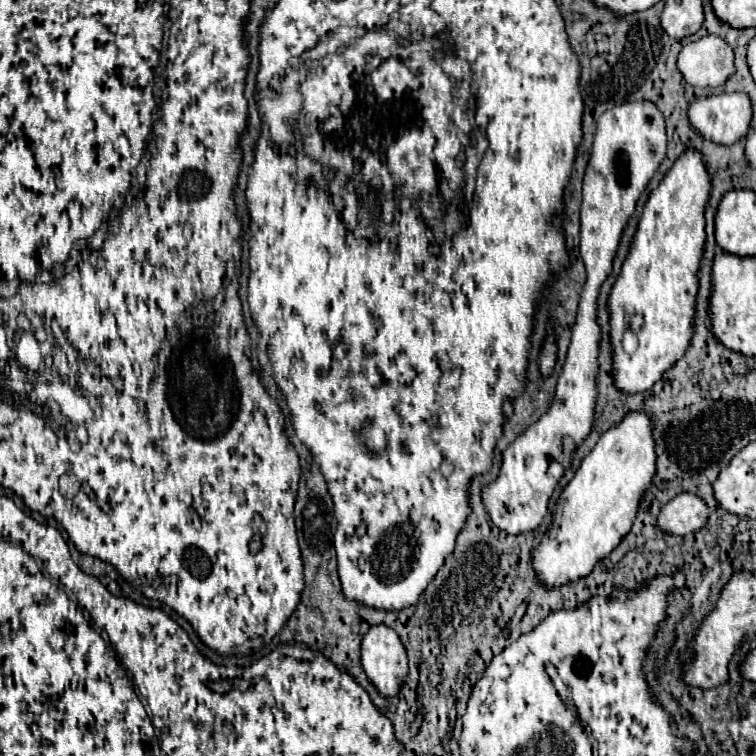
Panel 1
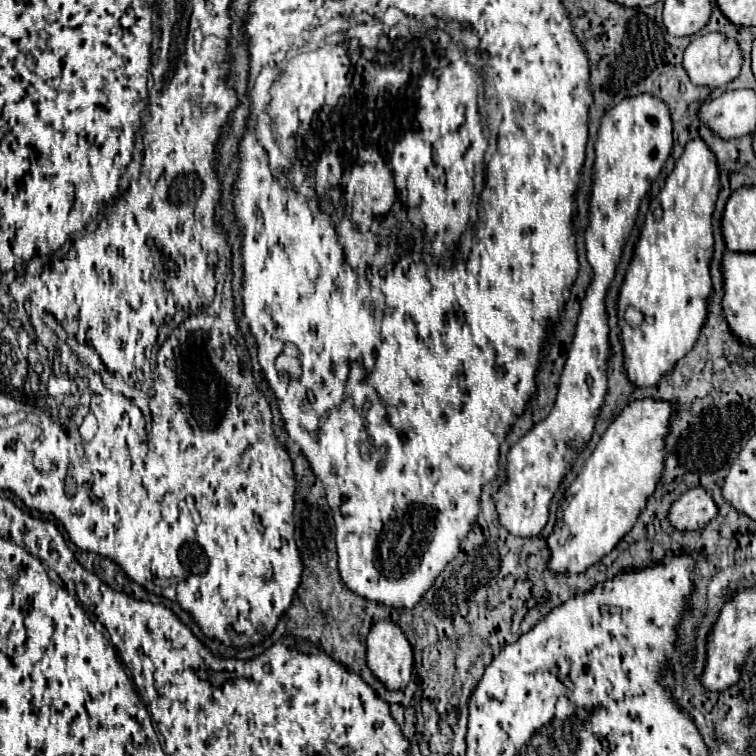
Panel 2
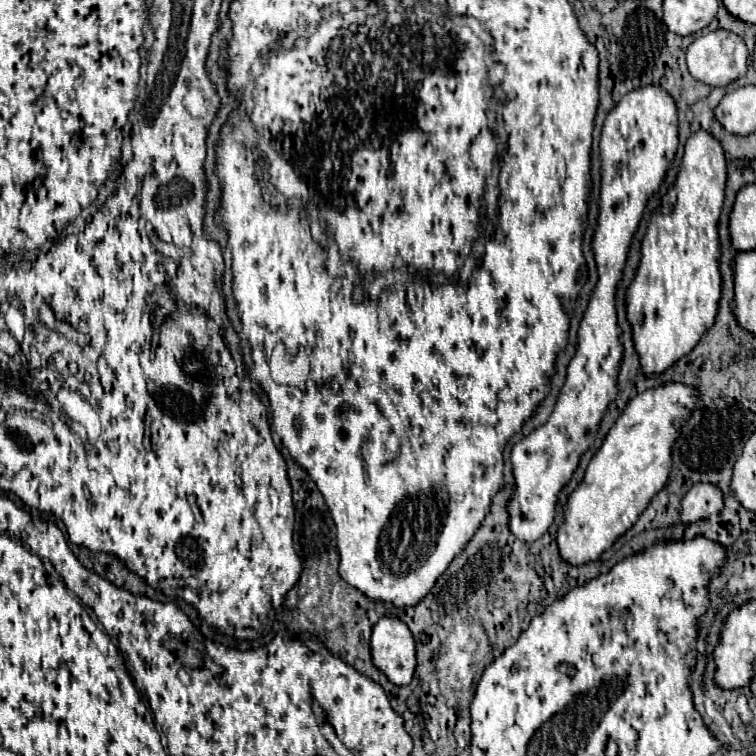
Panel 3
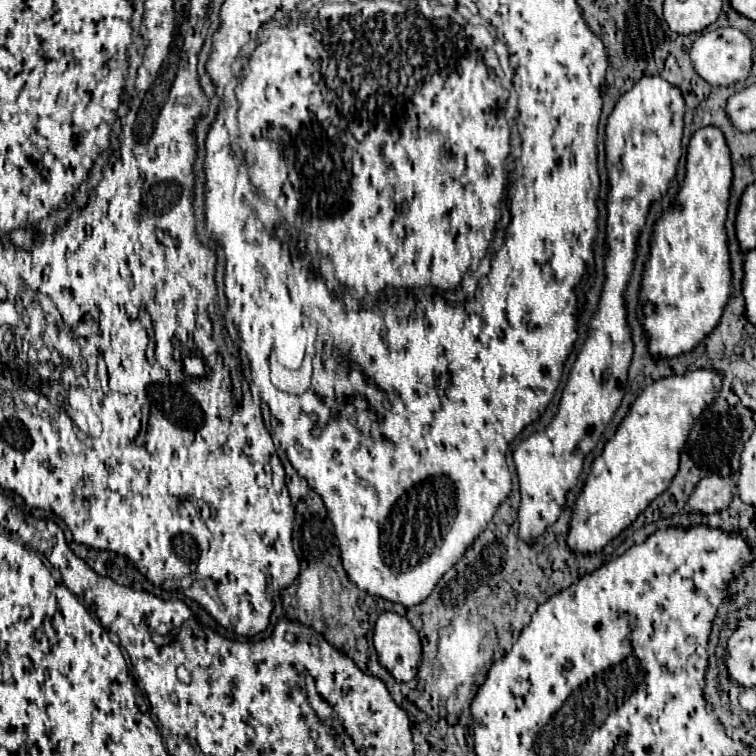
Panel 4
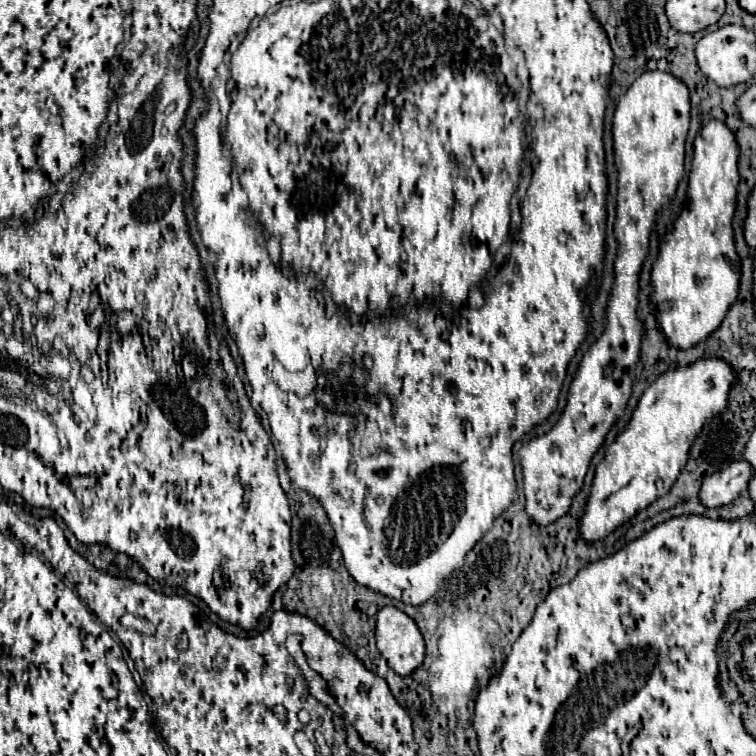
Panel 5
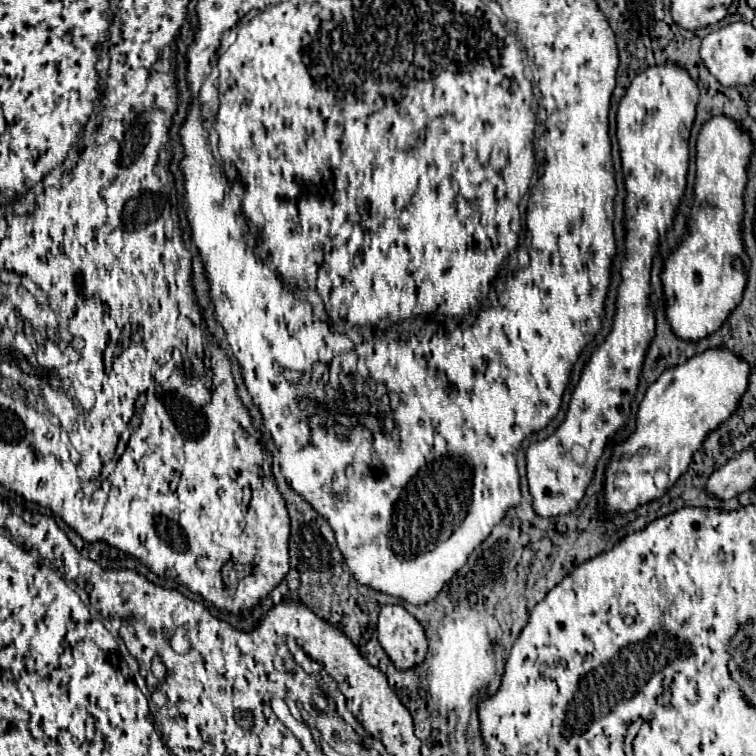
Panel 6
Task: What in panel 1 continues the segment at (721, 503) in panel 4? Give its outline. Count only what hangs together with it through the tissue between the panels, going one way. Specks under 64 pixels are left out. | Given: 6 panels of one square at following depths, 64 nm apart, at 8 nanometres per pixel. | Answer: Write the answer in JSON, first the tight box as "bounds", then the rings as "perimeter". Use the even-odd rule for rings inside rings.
{"bounds":[656,494,708,536],"perimeter":[[[680,494],[672,498],[668,504],[664,504],[664,508],[660,508],[656,526],[664,534],[686,536],[690,532],[700,530],[706,524],[706,518],[708,506],[698,496]]]}

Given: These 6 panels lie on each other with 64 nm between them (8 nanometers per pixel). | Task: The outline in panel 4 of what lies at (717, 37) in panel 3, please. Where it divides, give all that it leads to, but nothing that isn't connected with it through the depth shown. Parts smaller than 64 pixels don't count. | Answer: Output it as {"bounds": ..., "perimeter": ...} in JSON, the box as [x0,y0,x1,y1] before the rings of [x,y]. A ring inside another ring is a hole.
{"bounds":[690,28,752,86],"perimeter":[[[718,28],[712,32],[704,32],[690,50],[690,60],[700,78],[704,78],[710,86],[730,86],[734,82],[742,82],[748,78],[752,68],[752,46],[746,34],[736,28]]]}

